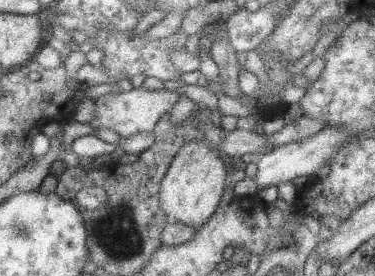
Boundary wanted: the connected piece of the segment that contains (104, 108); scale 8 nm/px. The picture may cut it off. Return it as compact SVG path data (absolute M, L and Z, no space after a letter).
M175 85L163 90L149 91L143 86L140 88L126 86L118 96L110 94L98 95L96 101L96 115L90 122L93 128L107 127L119 133L120 137L131 137L136 133L152 132L161 116L173 111L174 105L186 95Z

